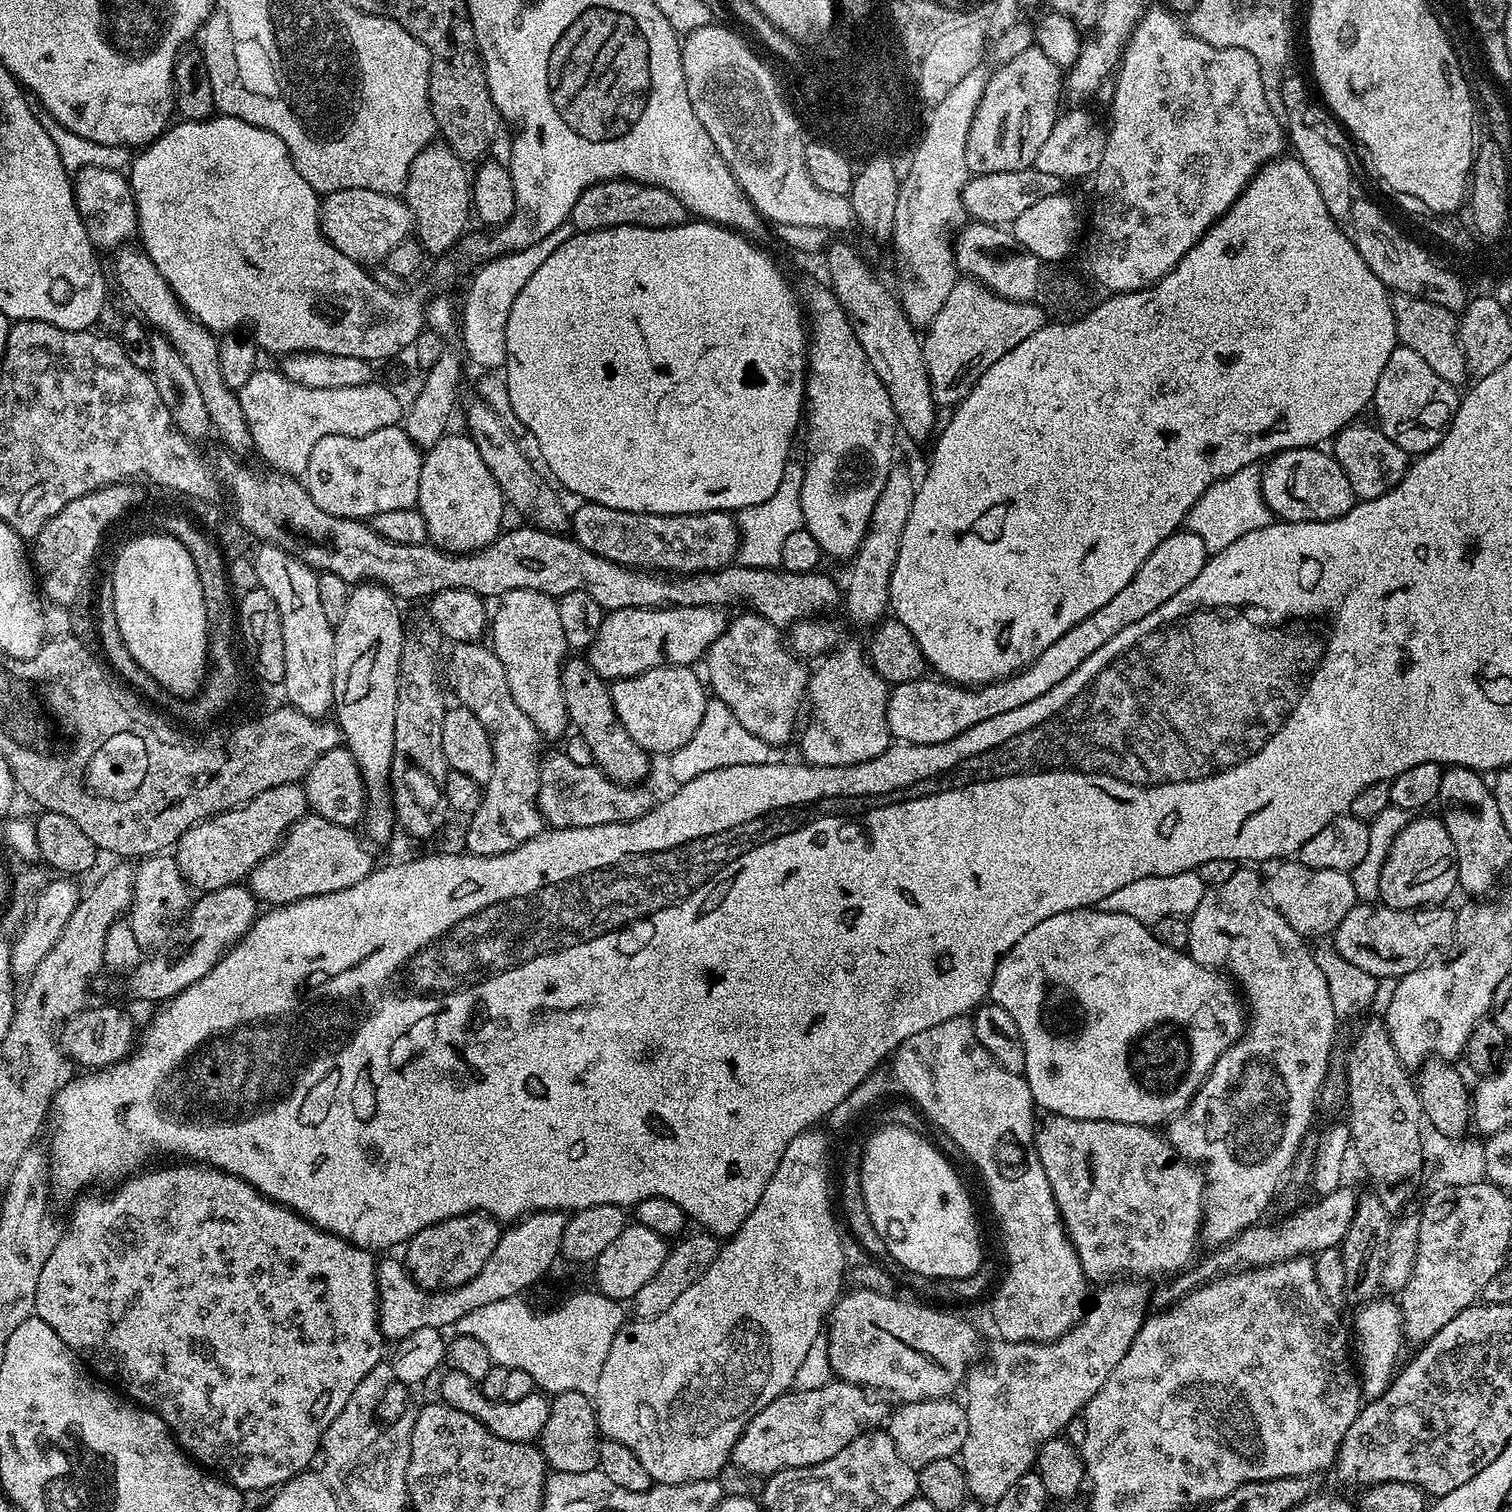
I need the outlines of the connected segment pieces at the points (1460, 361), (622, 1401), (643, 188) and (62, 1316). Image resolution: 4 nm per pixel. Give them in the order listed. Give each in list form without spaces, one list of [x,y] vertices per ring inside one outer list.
[[[1392,296],[1392,309],[1396,323],[1396,339],[1403,347],[1419,354],[1434,374],[1454,386],[1460,386],[1470,376],[1467,358],[1460,346],[1457,336],[1457,313],[1446,310],[1446,306],[1438,306],[1434,302],[1426,302],[1417,296]]]
[[[820,1130],[800,1132],[798,1138],[794,1138],[794,1142],[786,1146],[786,1154],[782,1154],[782,1162],[778,1162],[774,1178],[766,1182],[766,1190],[762,1198],[758,1198],[758,1206],[750,1210],[740,1229],[721,1247],[710,1270],[706,1270],[706,1274],[702,1274],[702,1278],[698,1278],[694,1286],[686,1286],[686,1290],[678,1294],[670,1310],[662,1310],[662,1314],[657,1316],[633,1319],[633,1324],[632,1321],[624,1323],[618,1334],[614,1334],[614,1342],[610,1342],[610,1354],[606,1354],[606,1363],[602,1365],[602,1374],[598,1377],[598,1390],[594,1397],[596,1424],[600,1428],[601,1437],[622,1442],[622,1446],[630,1446],[638,1462],[646,1466],[650,1478],[656,1484],[715,1480],[721,1475],[719,1472],[724,1467],[729,1467],[732,1451],[742,1430],[746,1430],[746,1426],[754,1418],[754,1414],[758,1414],[758,1410],[766,1410],[766,1406],[770,1406],[774,1398],[792,1388],[798,1366],[809,1353],[816,1337],[822,1334],[822,1321],[842,1295],[842,1289],[845,1287],[844,1244],[840,1241],[841,1225],[834,1211],[833,1197],[832,1200],[828,1197],[828,1140],[816,1131]]]
[[[607,180],[590,186],[582,194],[582,198],[578,198],[578,202],[574,202],[574,210],[570,217],[570,223],[576,232],[593,232],[599,228],[617,228],[619,224],[622,226],[642,226],[643,228],[673,228],[687,224],[689,220],[690,213],[686,210],[686,206],[682,206],[682,202],[678,202],[678,198],[674,198],[674,194],[670,194],[670,190],[662,190],[653,184],[639,184],[637,180]]]
[[[188,1162],[180,1167],[184,1168],[149,1167],[147,1170],[141,1170],[119,1181],[113,1187],[116,1189],[113,1190],[112,1197],[109,1200],[103,1200],[100,1196],[92,1196],[89,1200],[82,1201],[73,1210],[72,1229],[69,1232],[67,1229],[61,1235],[59,1242],[57,1242],[50,1254],[50,1258],[46,1258],[46,1266],[42,1266],[42,1274],[38,1274],[35,1315],[39,1316],[42,1322],[46,1322],[46,1326],[50,1326],[50,1330],[54,1330],[54,1334],[58,1334],[58,1338],[62,1338],[62,1342],[66,1342],[66,1346],[70,1346],[72,1353],[80,1357],[81,1361],[99,1379],[111,1382],[129,1400],[139,1404],[141,1408],[149,1408],[154,1414],[158,1414],[166,1422],[168,1429],[172,1431],[177,1444],[197,1464],[219,1474],[228,1483],[233,1484],[235,1488],[240,1489],[245,1494],[264,1491],[267,1493],[269,1490],[279,1488],[281,1484],[285,1484],[286,1481],[292,1480],[295,1476],[299,1476],[301,1472],[311,1465],[308,1463],[315,1456],[317,1459],[330,1422],[334,1422],[334,1418],[338,1418],[338,1414],[342,1414],[342,1406],[346,1406],[346,1402],[350,1402],[350,1394],[354,1394],[354,1390],[358,1390],[358,1382],[362,1382],[362,1378],[366,1378],[366,1374],[370,1374],[370,1370],[374,1370],[374,1366],[378,1366],[385,1359],[384,1347],[386,1347],[386,1341],[383,1334],[380,1333],[378,1302],[376,1301],[376,1265],[378,1260],[377,1257],[372,1257],[375,1255],[369,1249],[359,1248],[351,1244],[349,1240],[343,1240],[341,1236],[322,1231],[321,1228],[316,1227],[309,1220],[299,1216],[293,1208],[282,1206],[270,1197],[261,1194],[257,1188],[247,1184],[240,1176],[224,1172],[220,1168],[210,1168],[207,1164],[197,1164],[195,1162]]]

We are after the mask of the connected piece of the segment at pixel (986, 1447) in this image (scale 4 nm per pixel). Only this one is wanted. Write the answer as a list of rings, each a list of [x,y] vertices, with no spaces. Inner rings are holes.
[[[1136,1278],[1113,1279],[1101,1287],[1104,1289],[1097,1294],[1096,1301],[1094,1296],[1079,1322],[1062,1338],[1046,1344],[1034,1344],[1030,1340],[996,1342],[989,1352],[987,1349],[983,1362],[969,1368],[966,1377],[968,1429],[966,1442],[962,1442],[958,1453],[958,1463],[964,1469],[968,1494],[973,1501],[984,1506],[994,1505],[1014,1482],[1018,1482],[1018,1478],[1022,1478],[1022,1474],[1033,1471],[1040,1447],[1051,1436],[1061,1435],[1065,1431],[1063,1428],[1083,1413],[1090,1398],[1098,1394],[1102,1382],[1114,1374],[1114,1366],[1126,1358],[1126,1350],[1130,1350],[1149,1315],[1148,1288],[1144,1284],[1147,1283]]]

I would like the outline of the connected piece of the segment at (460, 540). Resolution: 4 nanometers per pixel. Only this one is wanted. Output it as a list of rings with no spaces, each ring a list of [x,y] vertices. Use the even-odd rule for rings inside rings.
[[[445,434],[437,444],[423,453],[422,478],[418,478],[416,508],[422,514],[422,518],[426,518],[428,540],[437,548],[442,548],[446,552],[476,552],[494,542],[505,527],[506,501],[503,490],[499,488],[494,475],[482,460],[472,437],[468,434],[452,435]]]

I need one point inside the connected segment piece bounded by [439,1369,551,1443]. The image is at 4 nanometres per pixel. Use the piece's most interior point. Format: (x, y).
(521, 1422)

